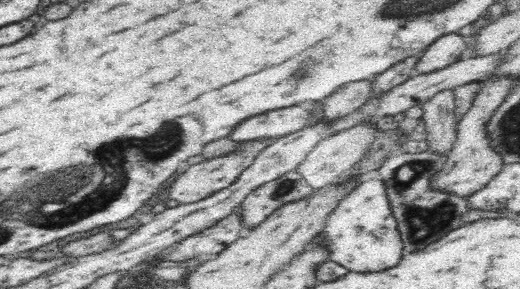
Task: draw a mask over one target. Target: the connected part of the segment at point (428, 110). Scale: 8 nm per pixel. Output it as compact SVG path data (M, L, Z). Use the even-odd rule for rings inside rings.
M453 90L442 91L421 105L425 123L428 150L437 155L447 155L457 138L456 101Z

